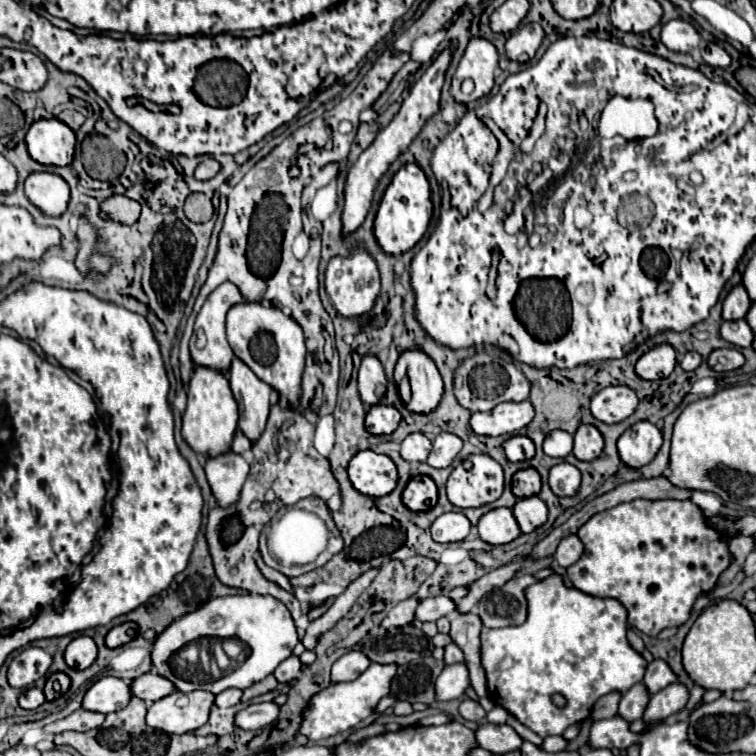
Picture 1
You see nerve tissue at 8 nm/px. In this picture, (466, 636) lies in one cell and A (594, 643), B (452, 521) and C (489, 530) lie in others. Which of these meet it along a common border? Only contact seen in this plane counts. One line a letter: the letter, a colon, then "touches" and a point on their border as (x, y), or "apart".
A: touches (481, 662)
B: apart
C: apart

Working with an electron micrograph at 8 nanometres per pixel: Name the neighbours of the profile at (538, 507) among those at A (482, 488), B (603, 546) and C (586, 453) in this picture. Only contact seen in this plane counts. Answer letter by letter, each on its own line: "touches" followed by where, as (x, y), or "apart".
A: apart
B: apart
C: apart

